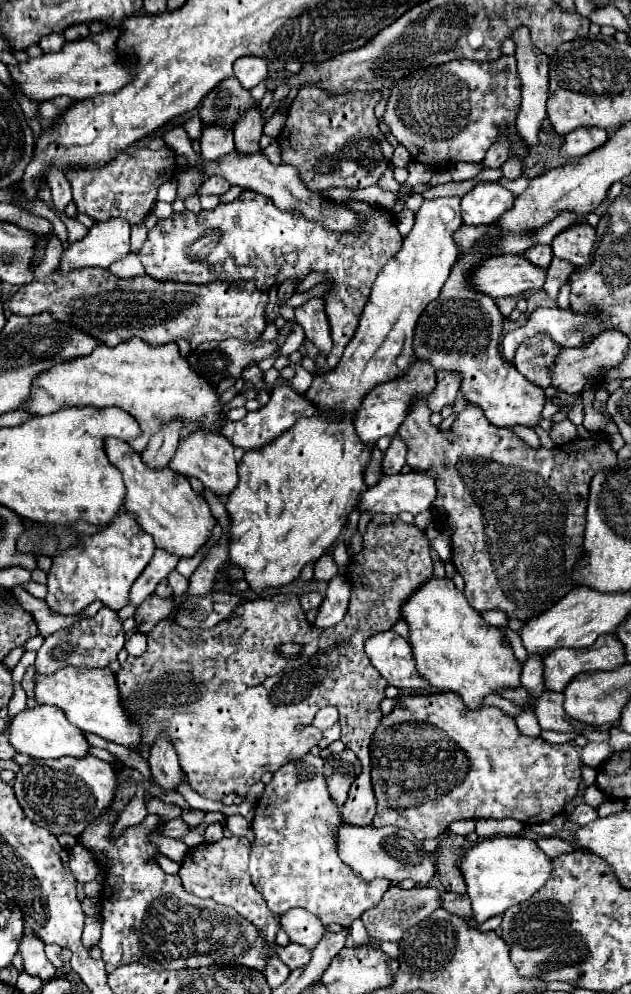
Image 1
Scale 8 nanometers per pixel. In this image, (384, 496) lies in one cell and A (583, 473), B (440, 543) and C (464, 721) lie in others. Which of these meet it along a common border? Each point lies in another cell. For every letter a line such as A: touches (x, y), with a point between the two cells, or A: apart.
A: touches (434, 480)
B: apart
C: apart

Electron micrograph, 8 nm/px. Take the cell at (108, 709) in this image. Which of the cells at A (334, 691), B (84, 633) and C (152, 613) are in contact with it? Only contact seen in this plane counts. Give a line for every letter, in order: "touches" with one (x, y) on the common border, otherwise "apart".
A: touches (127, 712)
B: touches (71, 666)
C: apart

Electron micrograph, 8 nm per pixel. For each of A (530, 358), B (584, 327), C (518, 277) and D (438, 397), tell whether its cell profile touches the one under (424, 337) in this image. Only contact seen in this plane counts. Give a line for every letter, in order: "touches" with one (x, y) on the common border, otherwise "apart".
A: touches (526, 377)
B: touches (502, 353)
C: touches (476, 287)
D: touches (453, 371)

